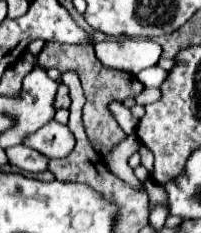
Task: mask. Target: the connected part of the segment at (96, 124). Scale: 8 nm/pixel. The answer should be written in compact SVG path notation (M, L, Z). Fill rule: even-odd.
M55 41L46 42L41 51L41 55L39 55L39 63L41 63L45 69L57 67L61 73L65 73L65 71L75 71L75 73L79 75L81 85L83 85L83 91L85 91L85 97L87 97L87 103L85 103L85 109L83 109L85 131L87 131L87 137L89 137L93 149L95 149L101 157L105 157L117 143L121 143L121 141L127 137L109 111L109 104L112 101L125 101L127 97L137 97L137 95L145 89L143 83L141 83L135 75L125 73L125 71L109 69L109 67L106 68L105 65L97 59L92 44L69 44L67 46L65 43ZM107 125L109 125L109 135L107 135Z

